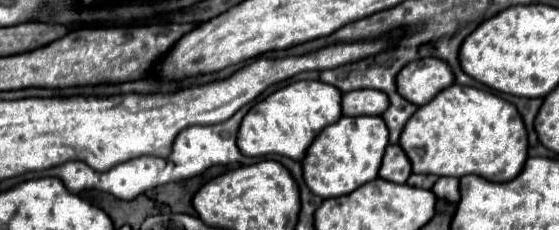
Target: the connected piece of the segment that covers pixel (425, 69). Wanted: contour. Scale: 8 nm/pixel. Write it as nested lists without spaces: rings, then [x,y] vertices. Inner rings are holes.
[[[425,57],[405,65],[397,75],[399,95],[415,105],[429,103],[439,91],[453,85],[455,77],[447,61]]]

